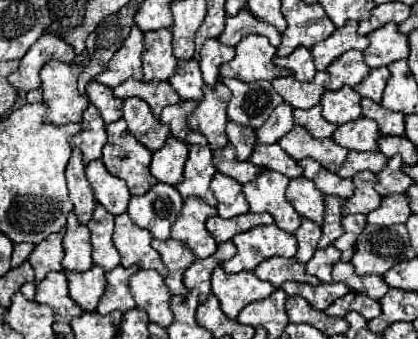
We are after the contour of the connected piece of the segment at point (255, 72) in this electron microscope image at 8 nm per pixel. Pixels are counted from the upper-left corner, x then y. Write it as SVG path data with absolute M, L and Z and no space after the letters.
M248 35L236 45L236 55L232 61L220 67L222 77L236 77L244 83L252 81L274 81L278 77L286 77L288 71L280 69L272 63L276 49L268 43L266 37Z

